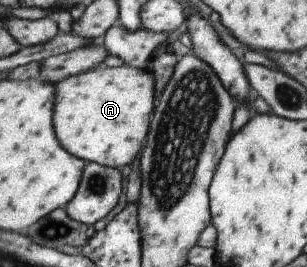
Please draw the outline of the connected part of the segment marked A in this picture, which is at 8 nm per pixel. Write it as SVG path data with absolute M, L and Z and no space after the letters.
M104 64L80 74L66 77L53 84L55 97L53 106L53 129L62 148L86 163L114 167L128 166L138 157L145 144L145 136L150 116L155 104L155 84L153 76L144 68L128 65L108 68Z

